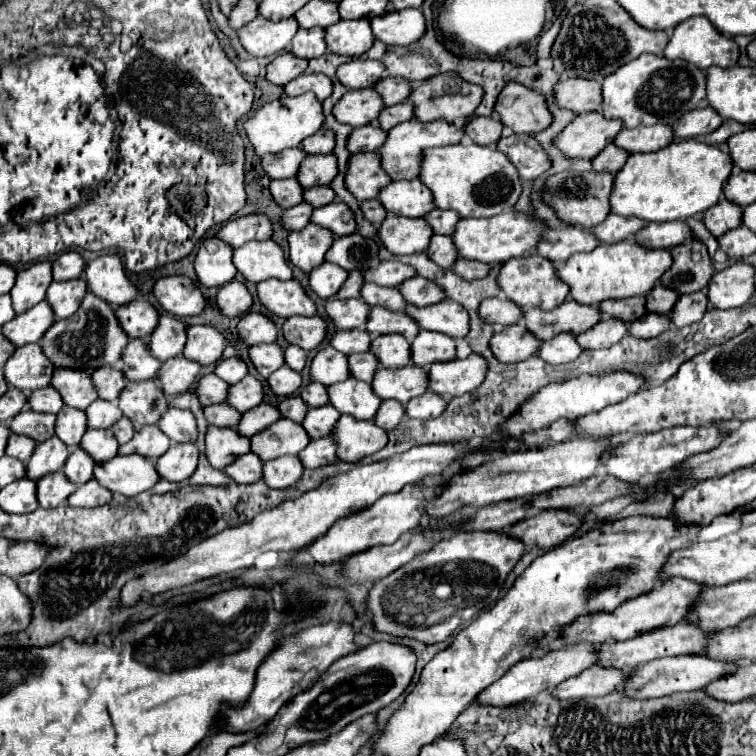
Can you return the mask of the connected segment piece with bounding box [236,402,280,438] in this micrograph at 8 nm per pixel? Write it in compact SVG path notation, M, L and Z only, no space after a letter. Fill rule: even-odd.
M262 402L262 404L258 404L256 408L252 408L252 410L248 410L248 412L242 414L240 424L236 426L236 430L238 430L242 436L252 438L254 434L262 432L264 428L268 428L268 426L270 426L272 422L276 422L278 418L280 418L278 408L272 406L272 404Z

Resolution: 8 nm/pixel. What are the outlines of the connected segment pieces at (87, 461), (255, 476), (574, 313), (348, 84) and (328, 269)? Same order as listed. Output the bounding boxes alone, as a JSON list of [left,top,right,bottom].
[[64,448,94,486],[222,452,262,484],[554,300,602,334],[336,60,384,90],[308,262,348,300]]

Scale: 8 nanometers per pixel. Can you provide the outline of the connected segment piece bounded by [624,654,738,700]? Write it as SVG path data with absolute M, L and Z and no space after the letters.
M674 656L674 658L660 658L652 660L640 668L628 672L624 682L624 696L628 698L654 698L654 696L670 696L672 692L684 690L700 690L708 686L718 676L724 676L726 668L736 668L738 664L724 664L718 660L710 660L706 656Z

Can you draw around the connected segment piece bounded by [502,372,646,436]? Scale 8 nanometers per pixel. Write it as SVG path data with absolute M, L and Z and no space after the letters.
M610 372L610 374L596 374L596 376L576 376L570 378L566 382L556 382L556 384L548 384L544 388L538 390L538 394L528 400L504 426L504 434L508 436L520 436L524 432L530 430L540 430L540 428L548 428L552 422L556 422L558 418L568 418L568 420L576 420L580 416L592 414L592 412L600 412L602 408L616 404L620 400L620 390L624 394L634 394L638 390L646 388L644 380L636 374L630 372Z

